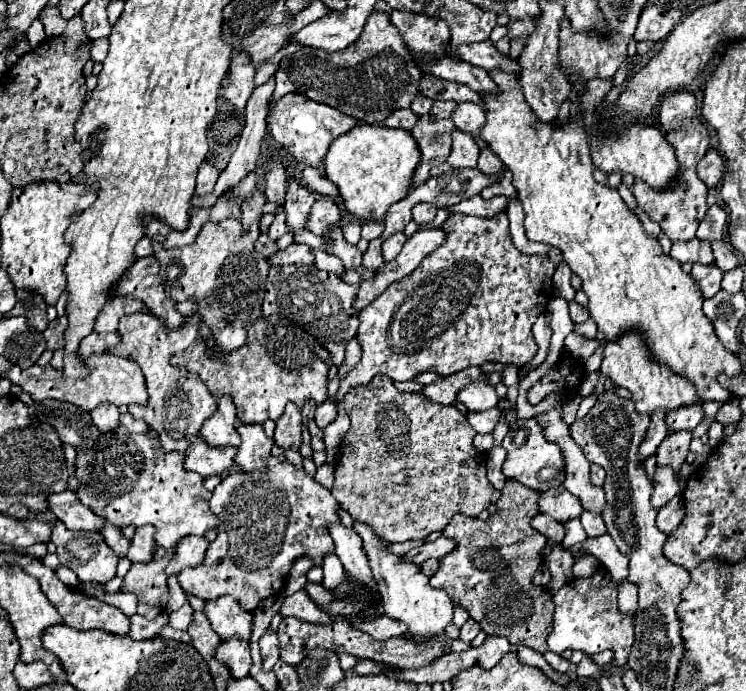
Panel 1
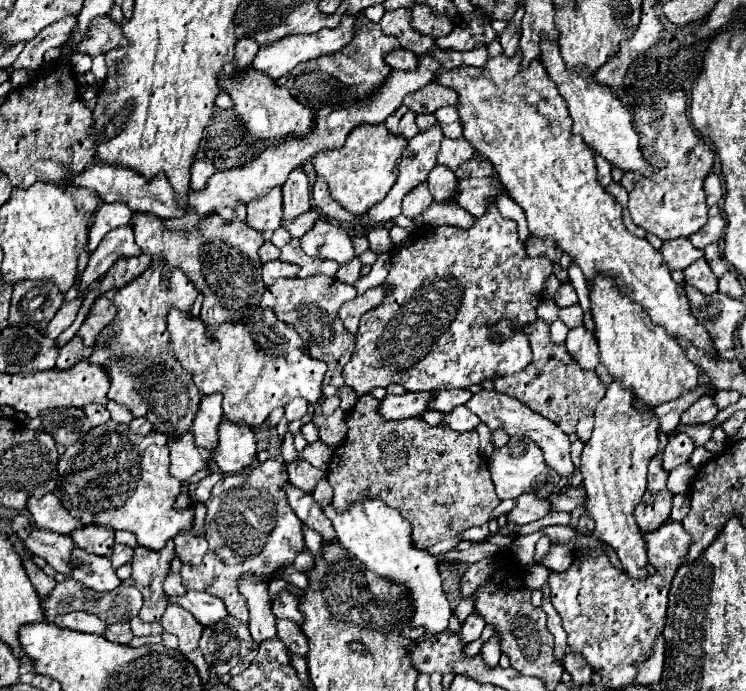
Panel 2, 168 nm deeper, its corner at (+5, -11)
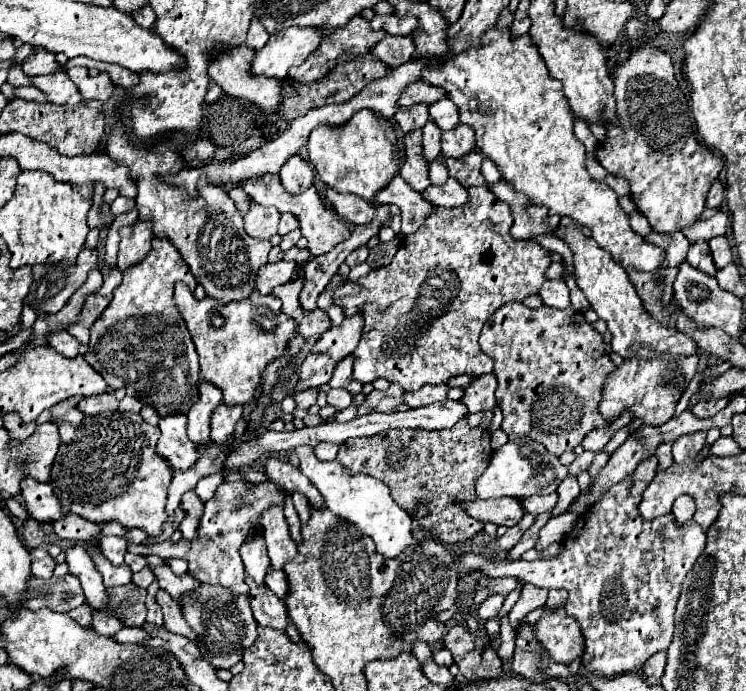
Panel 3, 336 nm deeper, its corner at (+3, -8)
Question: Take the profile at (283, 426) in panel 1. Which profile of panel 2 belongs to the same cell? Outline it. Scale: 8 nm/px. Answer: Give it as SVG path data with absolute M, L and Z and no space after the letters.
M295 398L295 400L291 400L287 406L285 406L285 418L289 420L289 422L293 422L293 420L301 420L303 416L305 416L305 412L307 412L307 400L303 400L303 398Z

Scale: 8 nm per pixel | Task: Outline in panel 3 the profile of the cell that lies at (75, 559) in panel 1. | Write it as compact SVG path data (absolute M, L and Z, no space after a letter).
M99 551L91 555L95 567L99 569L99 573L103 575L105 587L115 587L115 585L125 585L131 583L131 569L123 563L123 565L113 565L107 557L103 557Z

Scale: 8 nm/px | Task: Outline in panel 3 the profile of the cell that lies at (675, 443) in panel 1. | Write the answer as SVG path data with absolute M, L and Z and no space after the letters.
M689 433L689 435L681 435L675 443L673 443L673 459L675 463L681 463L685 459L697 457L699 451L705 447L705 439L707 433Z

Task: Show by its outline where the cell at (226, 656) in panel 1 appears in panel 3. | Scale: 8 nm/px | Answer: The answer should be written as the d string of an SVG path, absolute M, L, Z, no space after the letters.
M199 585L197 593L193 593L193 601L181 601L179 605L185 621L197 635L201 657L215 669L231 669L241 661L243 651L257 639L257 621L251 613L249 595L237 597L237 593L221 585Z

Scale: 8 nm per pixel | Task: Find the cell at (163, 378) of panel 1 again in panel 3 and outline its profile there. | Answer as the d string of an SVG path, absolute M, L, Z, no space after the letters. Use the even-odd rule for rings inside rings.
M153 237L151 251L143 261L123 271L123 283L115 289L113 301L91 325L89 351L85 353L89 365L109 387L125 387L127 395L141 399L143 405L155 407L159 415L187 413L197 401L197 351L173 301L173 285L177 281L183 281L191 291L197 285L177 247L167 239ZM143 319L157 319L157 351L153 351L155 343L151 343L155 339L151 323Z

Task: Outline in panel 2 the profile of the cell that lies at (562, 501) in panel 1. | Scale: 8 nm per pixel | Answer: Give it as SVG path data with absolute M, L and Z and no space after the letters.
M523 494L517 498L517 504L513 506L513 510L507 512L507 520L523 526L523 524L535 522L539 518L545 518L547 514L551 514L549 500L543 500L535 494Z

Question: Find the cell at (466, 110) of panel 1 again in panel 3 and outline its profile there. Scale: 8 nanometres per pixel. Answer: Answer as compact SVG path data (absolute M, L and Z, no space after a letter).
M443 97L441 101L429 105L429 119L435 121L435 125L443 131L455 129L459 125L459 113L457 107L453 105L453 101L449 101L447 97Z

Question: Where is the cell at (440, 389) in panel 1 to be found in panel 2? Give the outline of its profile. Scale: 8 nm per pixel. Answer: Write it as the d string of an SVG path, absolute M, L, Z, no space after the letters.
M405 392L403 396L387 396L381 400L379 412L387 420L403 420L421 416L427 408L427 404L433 400L433 392Z

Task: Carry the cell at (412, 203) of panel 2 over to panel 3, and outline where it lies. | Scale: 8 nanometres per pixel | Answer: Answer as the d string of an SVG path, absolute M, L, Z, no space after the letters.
M417 129L413 133L405 133L403 143L405 143L405 163L403 163L399 173L405 181L409 181L409 185L415 191L421 193L431 185L431 181L429 181L429 163L423 157L421 129Z

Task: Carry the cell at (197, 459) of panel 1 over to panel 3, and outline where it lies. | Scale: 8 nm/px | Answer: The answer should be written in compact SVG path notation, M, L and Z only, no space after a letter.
M175 413L173 417L161 417L161 437L157 441L157 455L165 457L173 469L189 469L199 457L197 445L193 445L185 431L185 415Z

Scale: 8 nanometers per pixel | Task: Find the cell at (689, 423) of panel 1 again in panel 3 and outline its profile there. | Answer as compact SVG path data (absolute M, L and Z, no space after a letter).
M705 399L705 401L699 401L697 405L693 405L693 413L697 417L713 417L717 415L721 409L725 409L725 405L729 403L729 399Z

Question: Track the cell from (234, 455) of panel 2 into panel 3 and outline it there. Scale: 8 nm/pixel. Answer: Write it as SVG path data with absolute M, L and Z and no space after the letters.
M221 403L213 411L213 417L211 417L211 441L217 443L217 445L227 443L231 439L231 435L235 431L235 425L241 419L241 415L243 415L241 405L231 407L231 405Z

